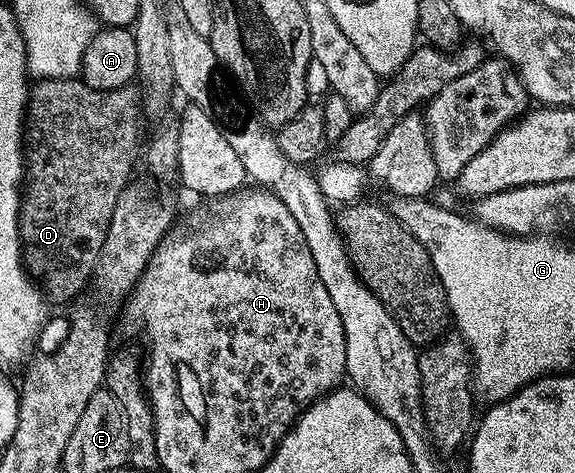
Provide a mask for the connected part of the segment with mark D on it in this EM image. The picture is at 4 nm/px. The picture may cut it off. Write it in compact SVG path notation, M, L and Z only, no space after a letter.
M79 78L74 79L42 79L31 84L28 93L28 109L26 112L26 126L24 128L24 165L26 178L22 184L22 198L20 201L20 241L24 256L24 270L42 288L45 296L56 299L72 299L84 286L89 286L93 278L96 262L102 249L102 241L106 241L106 229L110 225L110 217L114 213L114 205L118 205L118 197L122 189L133 178L132 166L137 166L136 146L140 143L140 107L142 111L142 95L135 86L119 87L109 91L90 89Z

